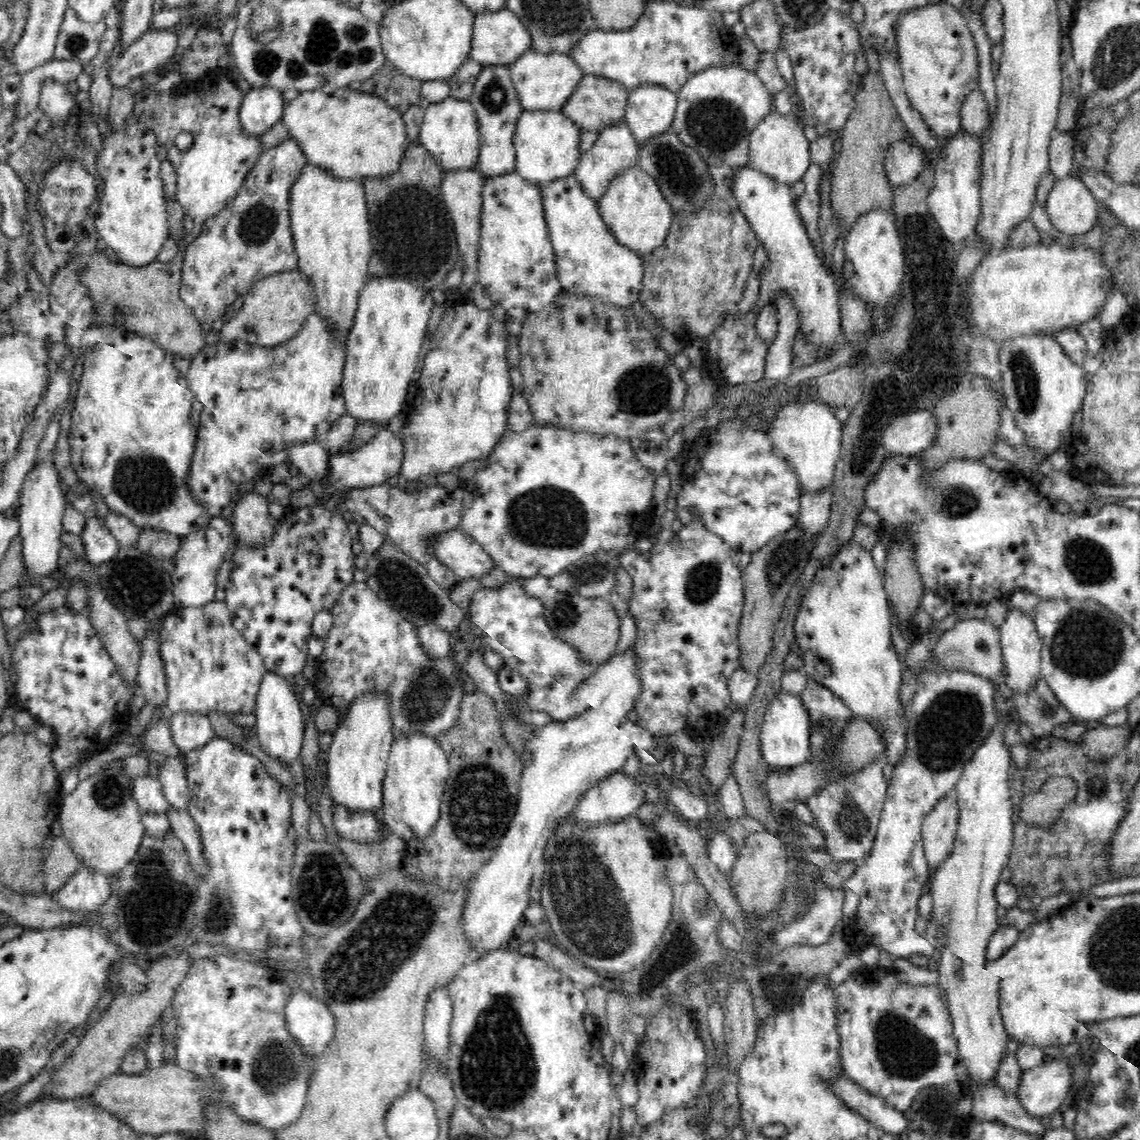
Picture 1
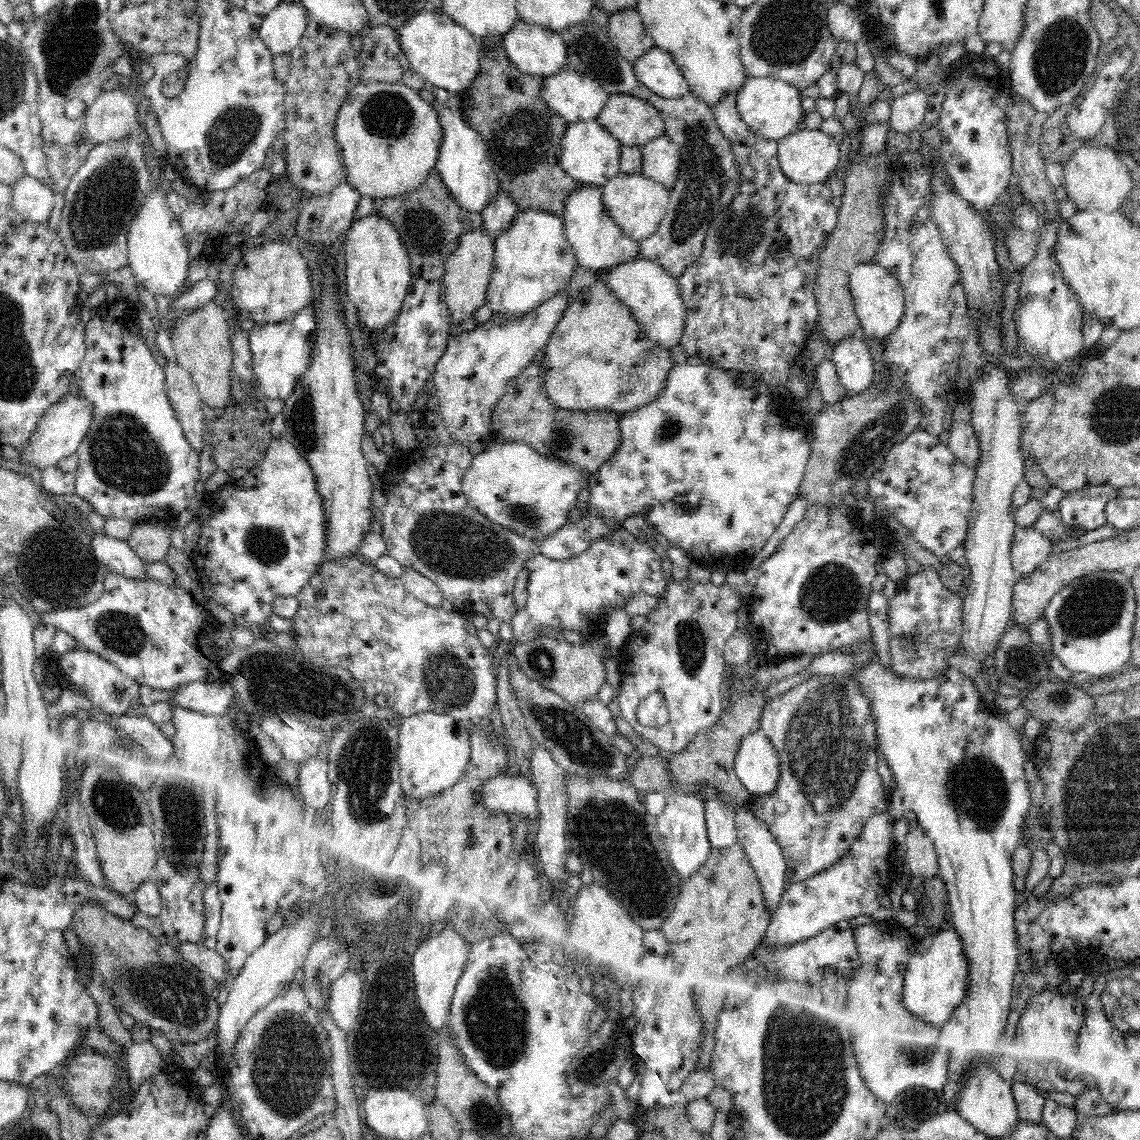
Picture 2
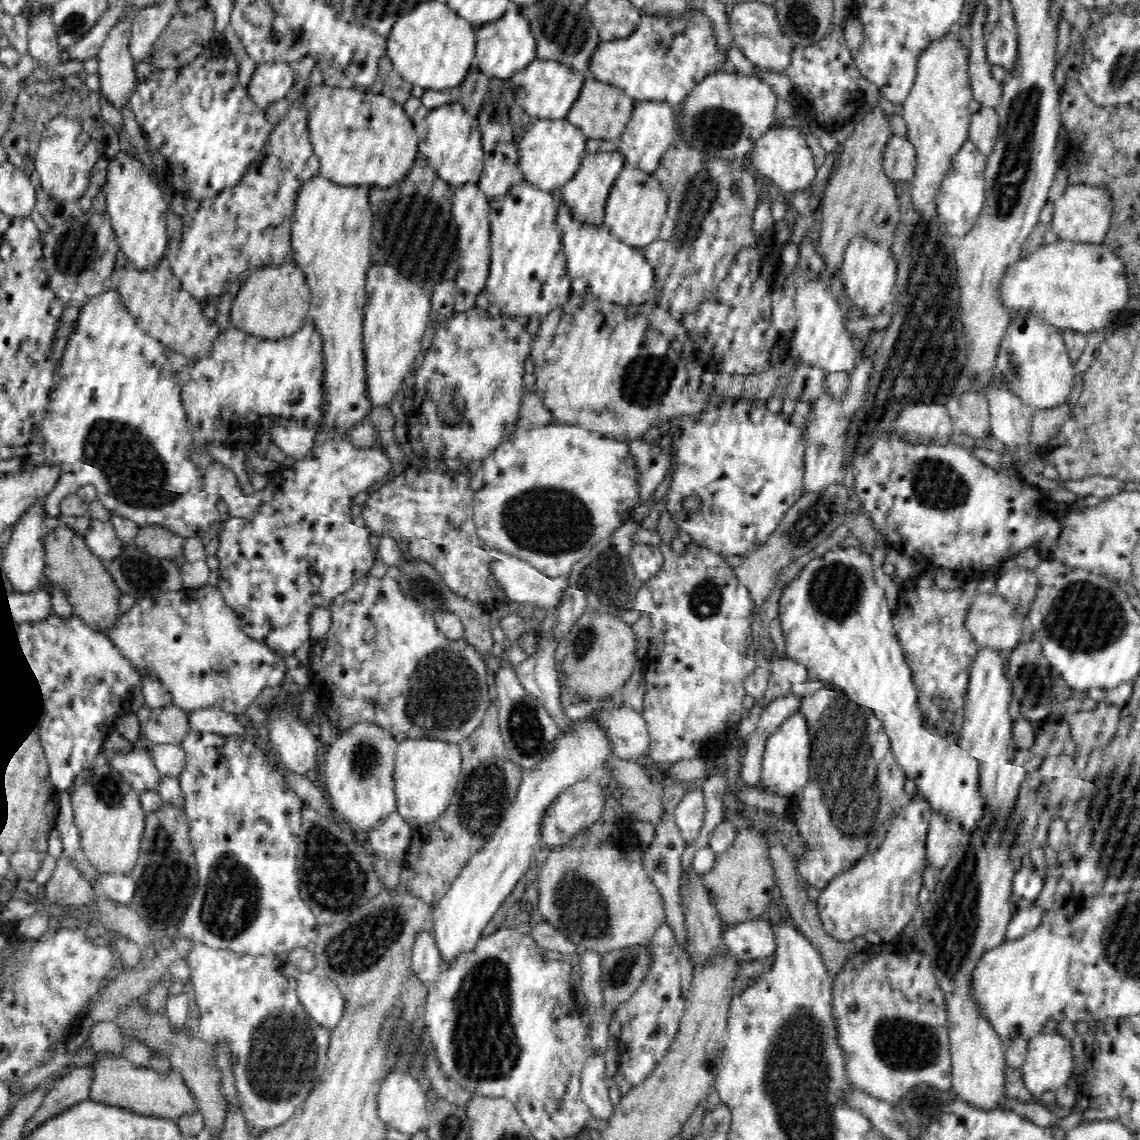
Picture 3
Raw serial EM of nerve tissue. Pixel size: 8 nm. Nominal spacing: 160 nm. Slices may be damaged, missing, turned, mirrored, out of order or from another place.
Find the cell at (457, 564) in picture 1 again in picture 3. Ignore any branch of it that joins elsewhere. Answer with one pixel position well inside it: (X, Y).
(526, 585)

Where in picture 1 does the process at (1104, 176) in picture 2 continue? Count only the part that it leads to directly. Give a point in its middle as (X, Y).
(1072, 208)

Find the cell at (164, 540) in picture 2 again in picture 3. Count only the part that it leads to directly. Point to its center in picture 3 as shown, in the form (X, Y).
(160, 542)

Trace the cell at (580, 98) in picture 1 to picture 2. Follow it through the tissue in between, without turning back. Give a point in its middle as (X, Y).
(634, 123)

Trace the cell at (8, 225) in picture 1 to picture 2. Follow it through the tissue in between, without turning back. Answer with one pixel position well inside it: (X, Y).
(31, 198)

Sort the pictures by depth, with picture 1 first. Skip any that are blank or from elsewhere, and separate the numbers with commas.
1, 3, 2

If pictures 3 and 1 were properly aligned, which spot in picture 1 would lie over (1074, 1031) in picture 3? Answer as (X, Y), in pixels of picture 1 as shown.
(1082, 1039)

